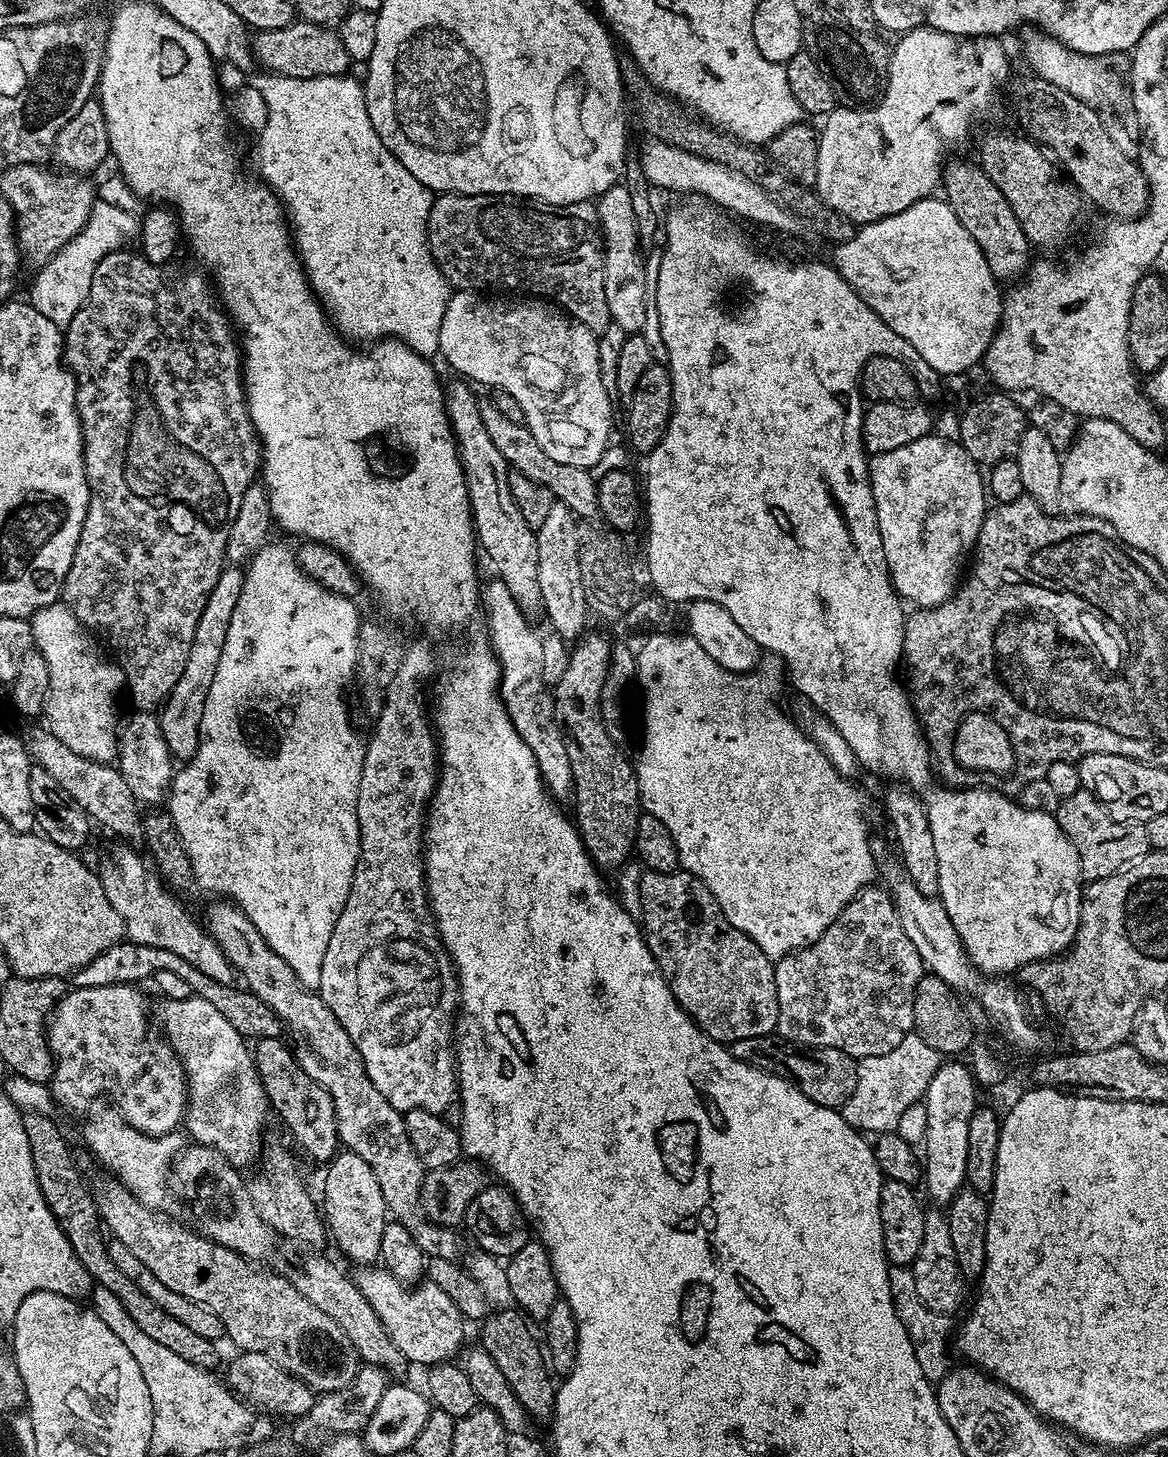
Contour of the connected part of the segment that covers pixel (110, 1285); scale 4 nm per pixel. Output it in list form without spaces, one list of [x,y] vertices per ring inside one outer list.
[[[25,1111],[23,1118],[26,1142],[30,1142],[30,1158],[34,1162],[38,1186],[46,1198],[46,1206],[50,1206],[58,1226],[62,1226],[62,1234],[66,1234],[70,1246],[74,1246],[74,1254],[78,1254],[82,1266],[86,1266],[93,1285],[101,1284],[106,1286],[106,1290],[111,1290],[118,1302],[122,1302],[126,1314],[130,1314],[130,1318],[134,1318],[134,1322],[142,1326],[142,1331],[149,1338],[154,1338],[154,1342],[167,1346],[172,1353],[178,1354],[178,1358],[186,1358],[186,1362],[194,1366],[216,1370],[220,1364],[217,1341],[202,1338],[202,1334],[189,1330],[183,1322],[178,1322],[178,1318],[166,1314],[166,1310],[162,1310],[162,1306],[158,1306],[154,1298],[150,1298],[134,1282],[130,1282],[130,1278],[126,1278],[126,1274],[122,1274],[122,1270],[118,1270],[118,1266],[114,1266],[114,1262],[108,1257],[106,1232],[100,1223],[100,1215],[92,1201],[92,1194],[88,1191],[85,1177],[80,1177],[83,1175],[81,1169],[76,1167],[74,1151],[68,1145],[67,1138],[60,1133],[59,1126],[40,1112]]]

